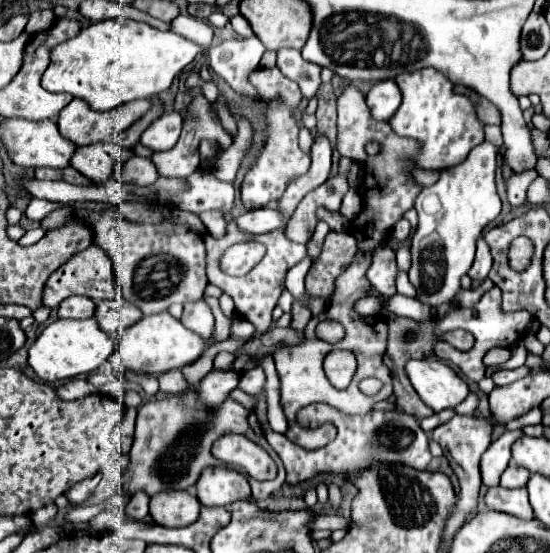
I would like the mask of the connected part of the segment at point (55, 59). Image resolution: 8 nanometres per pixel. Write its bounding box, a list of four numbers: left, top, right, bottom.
[41,17,201,111]

